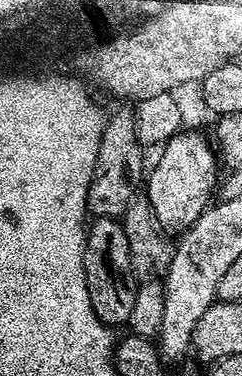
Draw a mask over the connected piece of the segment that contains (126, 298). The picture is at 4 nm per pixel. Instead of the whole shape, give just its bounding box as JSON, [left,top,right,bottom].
[85,219,137,328]

